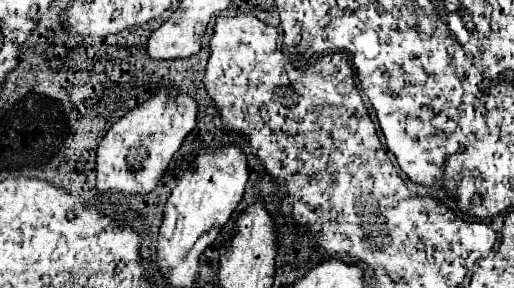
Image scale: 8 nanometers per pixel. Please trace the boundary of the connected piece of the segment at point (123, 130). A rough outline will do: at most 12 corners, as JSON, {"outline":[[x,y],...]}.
{"outline":[[191,96],[125,114],[97,148],[97,190],[147,196],[195,128]]}

